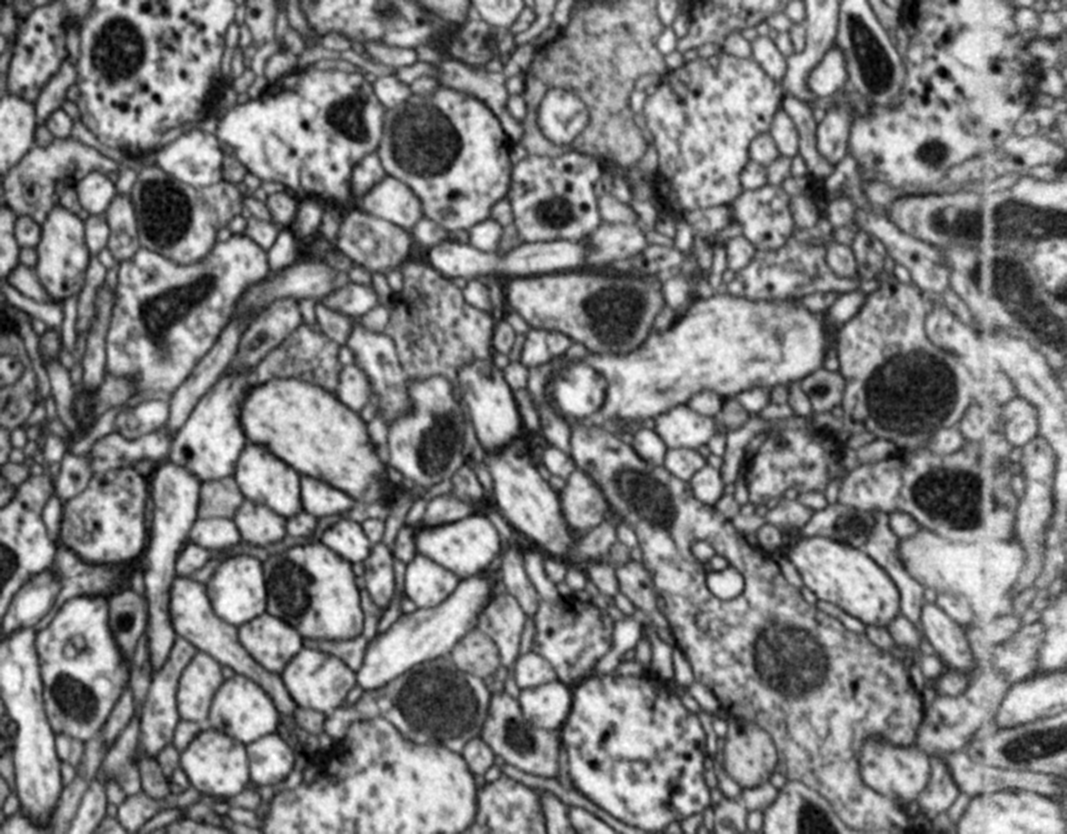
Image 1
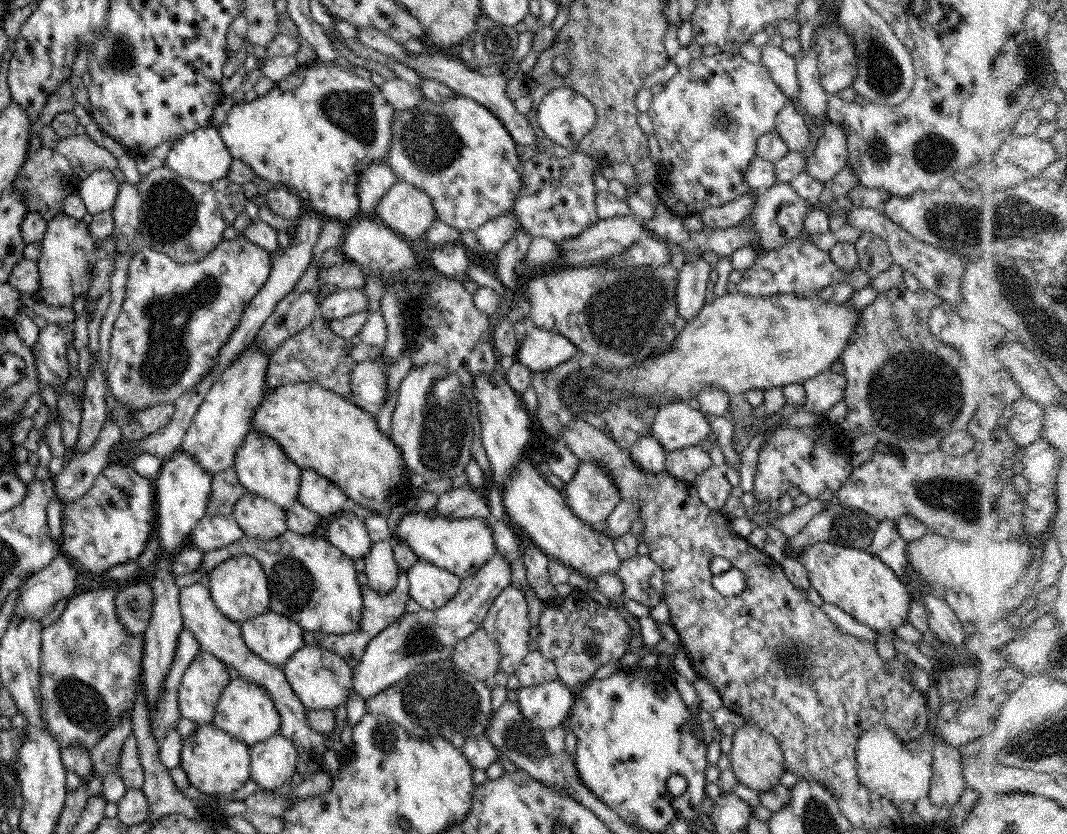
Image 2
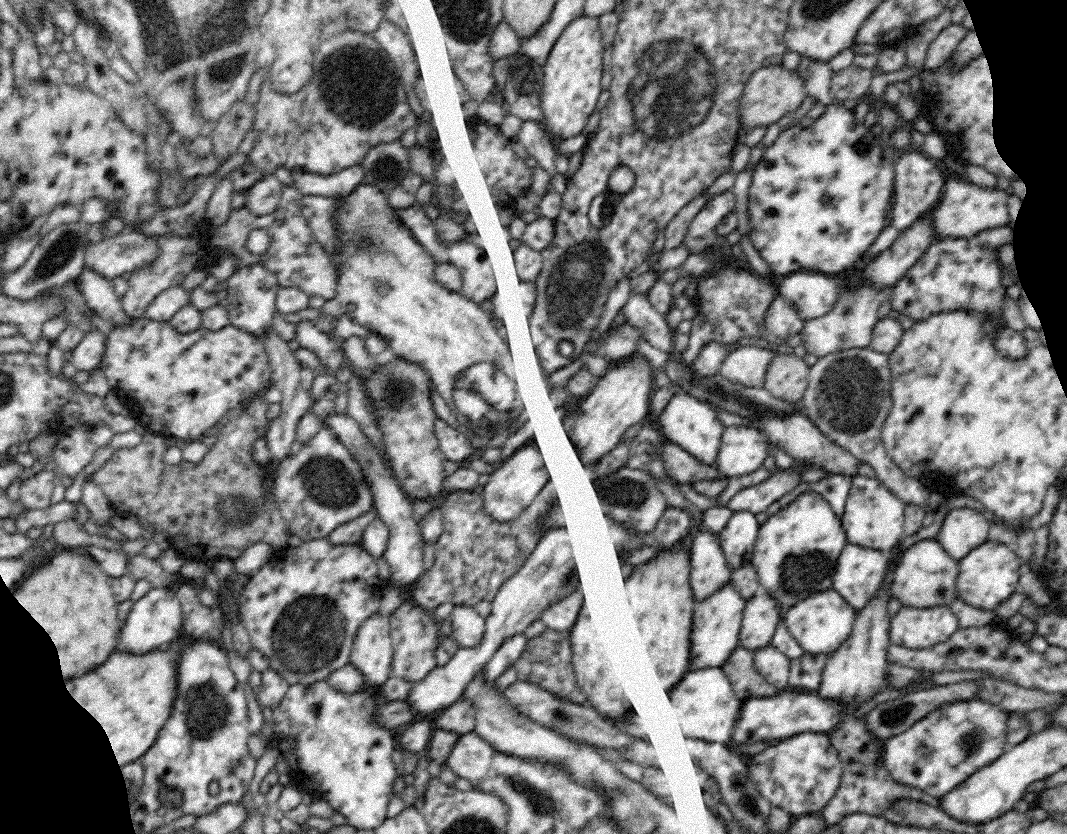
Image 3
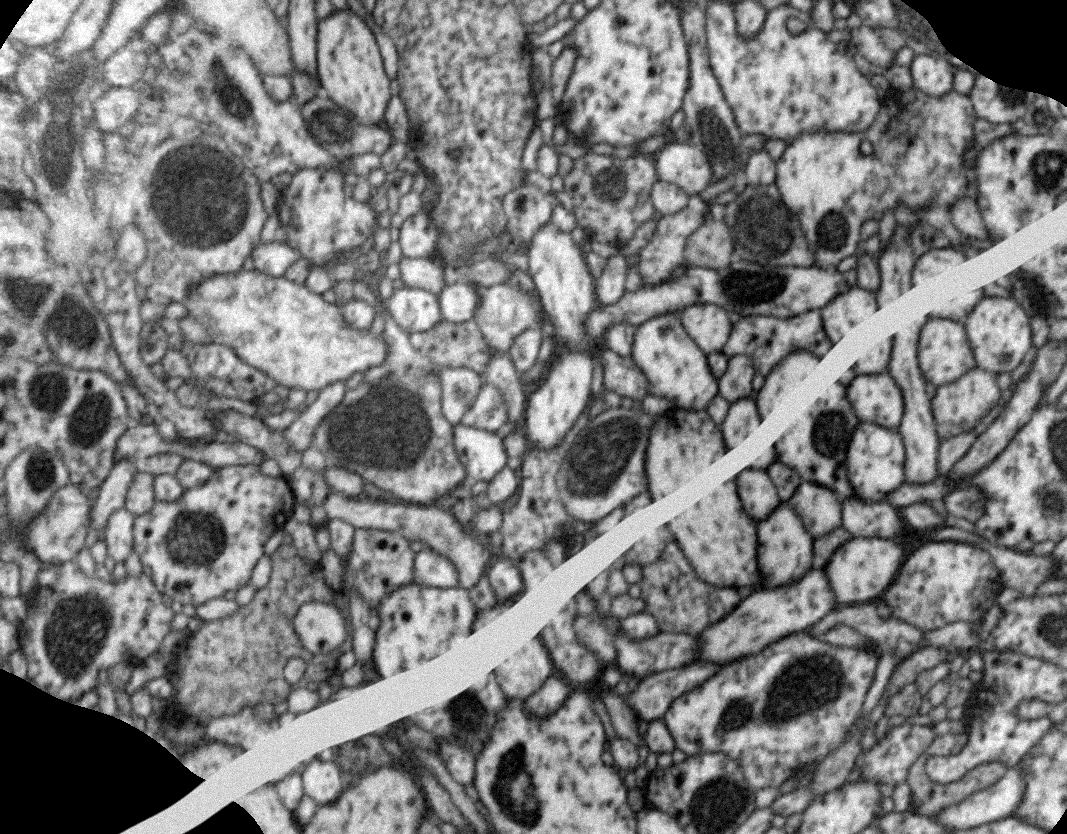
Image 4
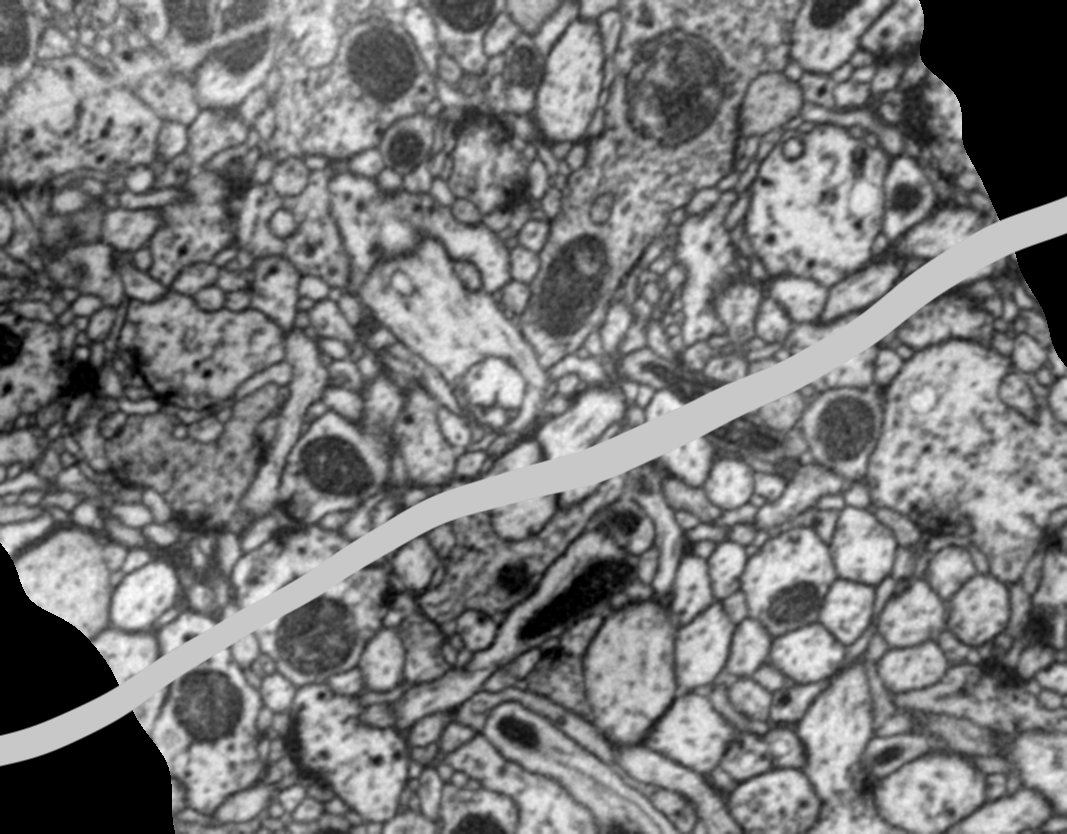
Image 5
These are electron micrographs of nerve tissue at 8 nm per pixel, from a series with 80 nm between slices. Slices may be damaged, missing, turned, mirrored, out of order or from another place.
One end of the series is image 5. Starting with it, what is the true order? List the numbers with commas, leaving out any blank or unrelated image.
5, 3, 1, 2, 4

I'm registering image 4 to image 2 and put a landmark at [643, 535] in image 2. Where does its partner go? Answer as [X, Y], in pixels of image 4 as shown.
[504, 245]

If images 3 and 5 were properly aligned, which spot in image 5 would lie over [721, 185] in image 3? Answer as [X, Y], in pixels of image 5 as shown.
[719, 183]

